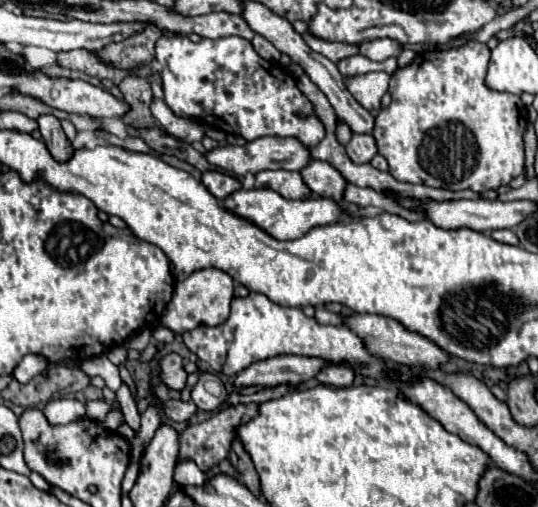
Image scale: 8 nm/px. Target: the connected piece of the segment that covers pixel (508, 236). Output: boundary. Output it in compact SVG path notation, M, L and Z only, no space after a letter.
M494 230L490 236L502 244L518 244L518 236L512 230Z

